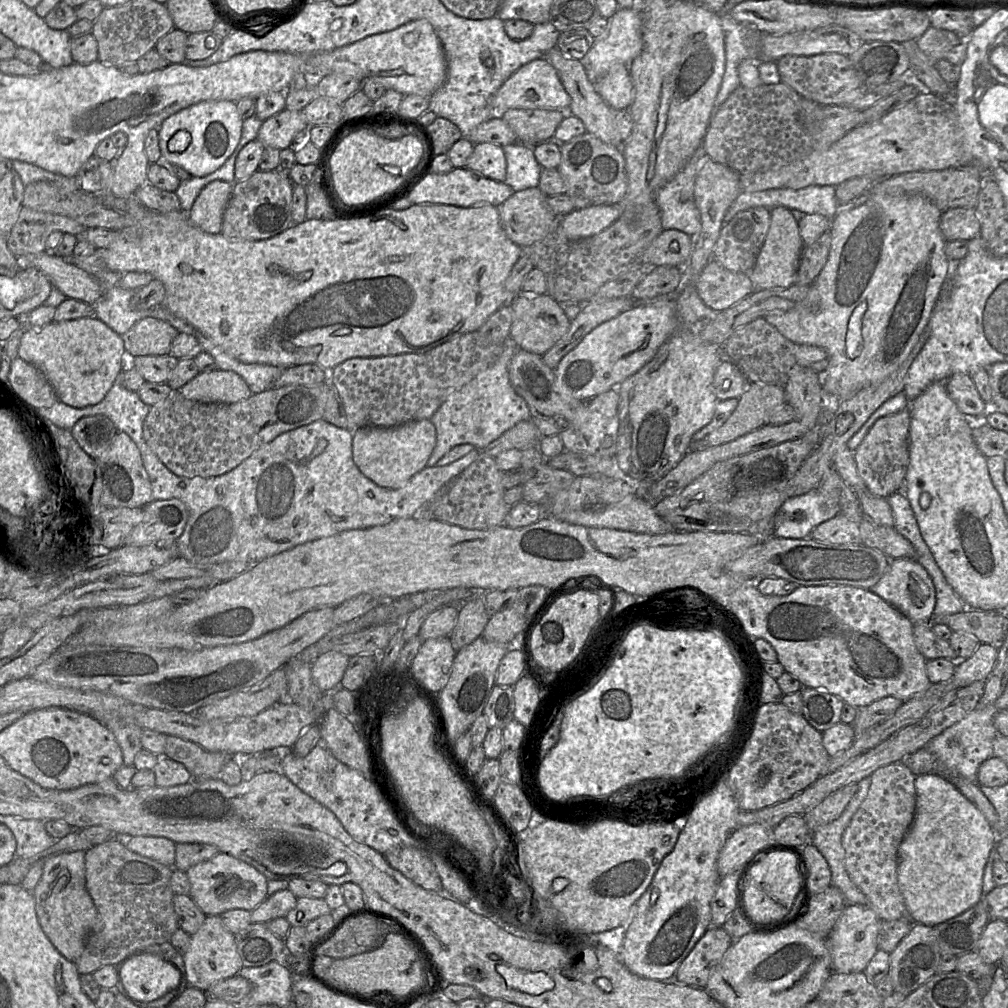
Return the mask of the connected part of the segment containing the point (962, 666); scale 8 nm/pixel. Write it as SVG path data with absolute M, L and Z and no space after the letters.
M980 643L969 658L956 662L952 684L956 688L962 688L975 681L985 681L991 674L997 658L996 646Z

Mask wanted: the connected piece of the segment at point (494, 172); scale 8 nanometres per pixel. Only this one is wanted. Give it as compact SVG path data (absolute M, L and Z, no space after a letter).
M493 143L475 144L465 167L492 180L504 182L507 162L503 148Z

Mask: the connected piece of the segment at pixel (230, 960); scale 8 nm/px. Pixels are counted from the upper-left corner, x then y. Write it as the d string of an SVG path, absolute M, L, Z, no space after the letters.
M220 915L207 916L199 930L190 936L190 947L183 959L189 986L203 992L221 980L238 975L244 967L237 951L235 935L224 927Z

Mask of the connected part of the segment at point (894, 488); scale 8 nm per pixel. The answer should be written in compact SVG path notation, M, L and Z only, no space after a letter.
M910 409L878 419L854 451L857 469L868 490L881 497L888 497L904 487L909 466Z

